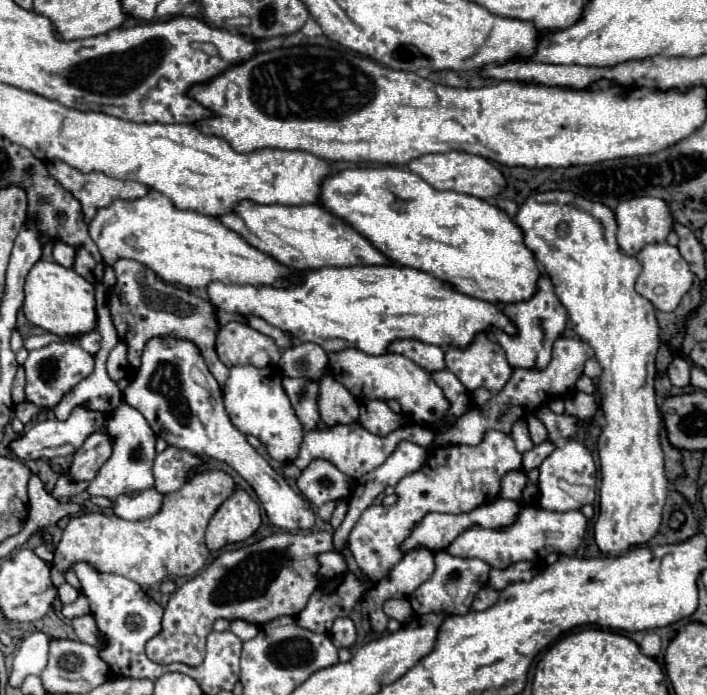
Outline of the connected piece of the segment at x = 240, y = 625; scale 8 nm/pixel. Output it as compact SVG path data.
M233 620L231 622L231 630L241 638L241 640L251 640L253 636L257 636L259 628L247 620Z

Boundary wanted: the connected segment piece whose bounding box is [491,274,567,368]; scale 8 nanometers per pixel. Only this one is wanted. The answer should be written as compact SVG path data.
M541 274L537 280L537 292L533 294L533 298L529 298L527 302L505 304L503 314L515 324L517 334L509 336L507 332L499 328L491 328L491 332L495 334L495 340L503 346L509 364L523 366L523 368L545 368L545 364L549 364L549 352L551 352L553 340L557 340L557 336L563 334L565 324L567 324L567 310L559 302L553 290L551 278L547 274Z

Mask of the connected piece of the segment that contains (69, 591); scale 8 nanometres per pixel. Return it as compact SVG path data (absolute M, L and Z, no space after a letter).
M63 584L63 586L59 586L59 588L57 588L57 592L59 592L59 600L61 600L63 604L75 602L75 598L79 596L79 592L77 592L71 584Z

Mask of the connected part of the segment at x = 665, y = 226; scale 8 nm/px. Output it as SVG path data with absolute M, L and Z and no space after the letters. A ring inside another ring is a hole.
M641 196L625 200L615 208L617 218L617 244L629 256L639 254L647 244L665 242L673 228L673 216L663 200Z

